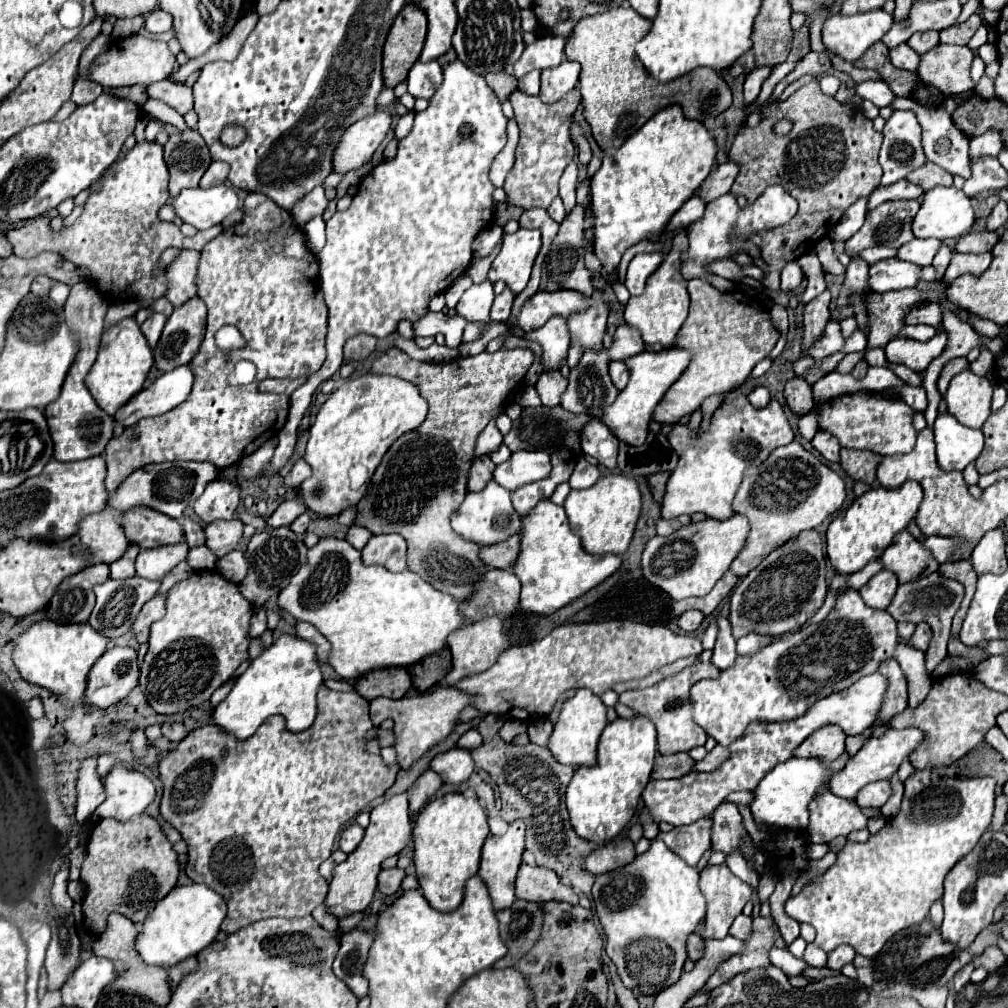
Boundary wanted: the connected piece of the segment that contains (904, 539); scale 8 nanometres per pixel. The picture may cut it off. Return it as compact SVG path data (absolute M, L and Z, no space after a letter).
M903 531L899 533L899 537L895 537L895 545L887 547L881 563L883 569L897 575L897 581L901 585L917 581L925 573L939 571L939 561L909 531Z

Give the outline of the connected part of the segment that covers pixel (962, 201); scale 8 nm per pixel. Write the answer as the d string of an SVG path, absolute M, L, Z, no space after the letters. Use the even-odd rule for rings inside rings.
M935 187L921 199L921 209L913 221L915 237L959 239L973 229L975 209L971 199L955 187Z

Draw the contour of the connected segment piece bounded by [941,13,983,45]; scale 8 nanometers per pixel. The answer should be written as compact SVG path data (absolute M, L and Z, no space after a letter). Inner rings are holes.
M973 13L965 23L951 25L941 31L941 43L955 43L955 45L967 45L969 39L975 35L975 31L983 25L981 13Z

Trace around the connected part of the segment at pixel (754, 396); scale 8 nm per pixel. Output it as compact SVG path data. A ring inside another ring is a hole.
M757 387L757 389L753 389L753 391L749 393L749 401L751 401L753 407L761 409L761 407L767 407L767 405L769 405L771 395L769 395L769 391L767 391L765 387Z

